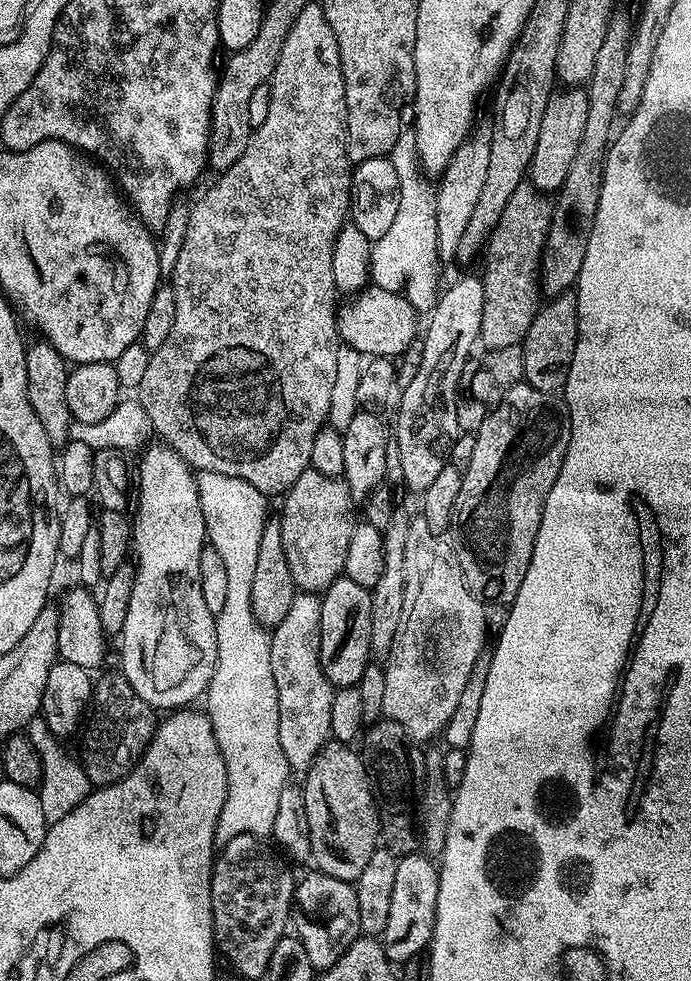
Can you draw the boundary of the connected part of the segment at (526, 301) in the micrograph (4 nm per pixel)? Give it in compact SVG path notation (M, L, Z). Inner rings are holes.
M525 182L514 190L514 195L507 200L506 210L502 210L502 218L498 218L498 226L490 234L488 243L482 253L484 260L484 301L482 302L482 322L480 323L481 345L491 350L502 346L523 345L524 335L530 330L530 322L534 322L536 313L542 307L541 261L544 259L544 247L552 221L553 201L549 193L536 188L531 182Z

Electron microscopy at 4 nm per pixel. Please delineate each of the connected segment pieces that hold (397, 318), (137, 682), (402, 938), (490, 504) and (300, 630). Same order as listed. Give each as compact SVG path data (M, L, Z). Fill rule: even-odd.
M369 286L359 296L338 312L340 339L365 357L386 356L399 358L414 343L417 343L416 307L399 292Z
M167 446L160 448L149 447L143 453L144 461L138 464L138 488L140 484L140 497L135 497L134 510L136 506L136 516L132 526L132 542L135 553L138 552L140 562L136 564L136 578L134 580L134 590L130 594L130 606L126 610L126 626L120 631L118 643L120 643L120 668L119 671L134 686L134 694L142 698L153 709L168 708L167 710L180 710L191 700L196 700L205 695L208 690L208 684L212 681L212 675L216 669L216 659L218 658L218 634L216 633L216 617L206 607L205 600L202 599L202 582L200 581L200 571L198 562L202 558L202 550L206 547L206 533L204 530L204 515L198 502L198 492L196 490L196 478L193 469L176 452Z
M420 850L399 857L396 865L398 870L394 873L394 891L390 893L390 918L386 918L382 943L389 960L403 962L421 955L432 943L436 929L440 870L437 861Z
M521 382L515 384L502 402L489 411L474 435L474 455L462 469L462 490L458 490L458 502L452 511L450 536L454 541L454 559L460 565L460 575L470 594L488 606L508 606L518 594L518 586L522 586L526 570L530 570L538 526L542 526L542 510L570 446L570 418L563 399L551 392L534 390L534 386Z
M300 592L290 602L290 610L278 627L271 629L272 645L270 646L270 666L274 670L274 682L278 690L278 742L282 746L282 754L286 754L286 762L293 773L307 773L317 754L329 743L330 706L334 706L334 689L322 670L320 661L320 619L322 606L320 596L315 592Z

